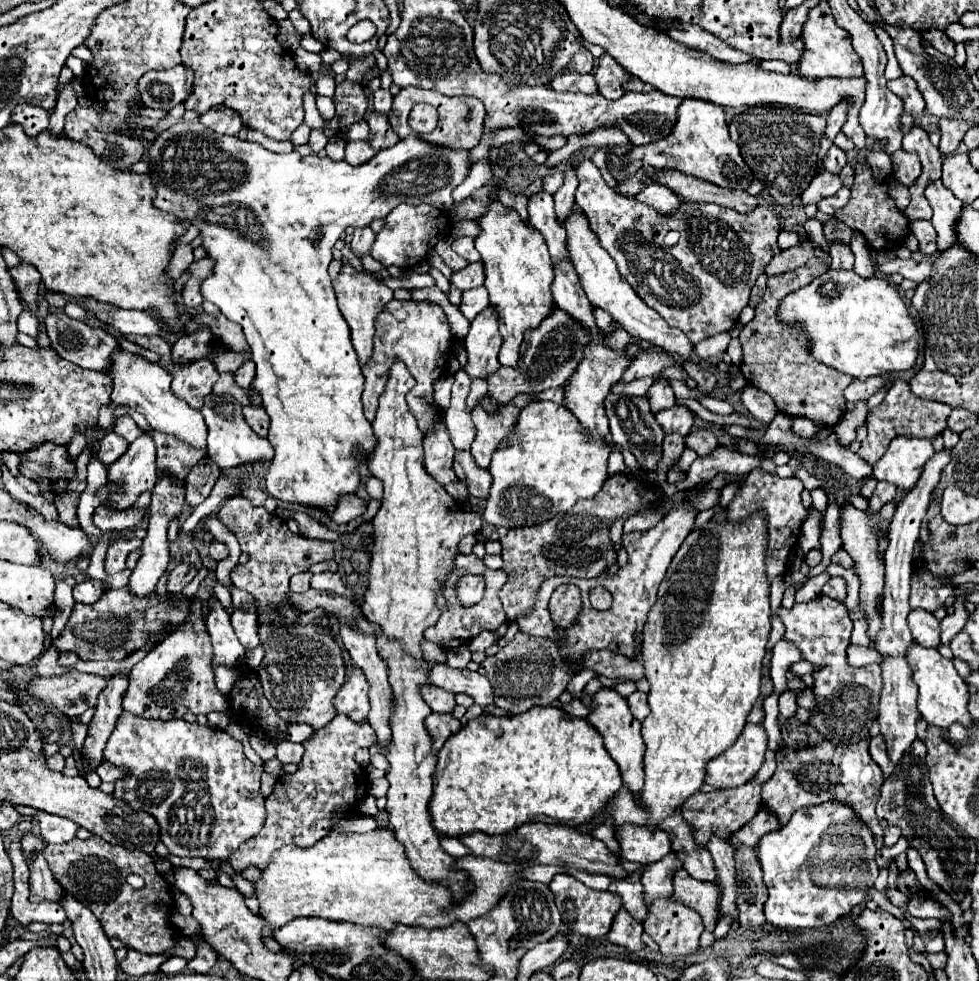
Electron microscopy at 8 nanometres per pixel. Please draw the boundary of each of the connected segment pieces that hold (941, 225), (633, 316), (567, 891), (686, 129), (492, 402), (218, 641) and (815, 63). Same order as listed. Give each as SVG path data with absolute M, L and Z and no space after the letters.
M940 180L932 182L924 194L934 210L932 224L938 232L936 248L948 250L948 246L956 244L956 222L962 214L962 202L952 192L948 192Z
M574 210L570 214L570 218L564 222L566 232L568 232L568 250L574 262L574 268L580 276L580 284L588 296L588 300L592 302L592 306L598 306L602 310L606 310L616 322L622 324L622 328L638 338L638 340L646 340L650 344L654 344L656 348L668 352L668 354L678 354L684 360L694 360L694 344L686 338L686 334L682 330L676 330L672 326L668 326L664 322L664 318L660 318L660 314L656 314L650 306L646 306L638 294L634 294L632 286L628 286L628 282L624 282L618 274L616 262L608 256L608 252L600 246L596 234L592 234L590 226L588 226L588 218L584 218L582 212Z
M556 874L550 882L550 890L554 892L556 908L560 910L564 926L570 928L572 932L582 934L582 936L590 936L590 938L606 936L610 932L610 926L612 926L616 912L622 908L620 896L616 896L608 890L602 892L602 890L588 888L580 880L576 880L574 876L568 876L568 874Z
M686 98L680 104L678 122L670 136L648 146L636 146L626 158L628 162L642 160L644 166L654 166L660 170L662 168L680 170L688 176L712 182L722 188L732 188L732 190L748 190L748 186L754 180L754 174L746 166L738 144L732 142L728 134L728 122L724 120L722 106L716 106L704 100L694 100L694 98Z
M554 310L552 316L548 316L536 330L526 334L524 340L524 350L520 358L520 366L510 368L500 366L498 372L490 374L488 380L488 392L484 398L478 400L478 404L490 412L496 414L500 406L506 406L516 398L518 394L538 394L548 388L558 388L566 382L566 378L576 370L580 358L582 358L582 348L588 344L588 334L586 330L574 322L566 312Z
M212 600L212 612L206 618L206 630L212 642L212 664L216 666L238 666L244 660L244 646L238 642L234 628L230 624L230 616L222 608L218 600Z
M820 2L816 8L810 10L810 16L804 24L802 30L802 38L806 44L804 56L798 62L798 74L804 78L856 78L862 76L862 60L860 56L854 52L852 48L852 40L848 38L848 32L844 28L840 28L830 12L828 2Z

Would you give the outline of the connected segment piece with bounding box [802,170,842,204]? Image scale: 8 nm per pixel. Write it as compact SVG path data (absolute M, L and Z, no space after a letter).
M822 170L820 174L816 174L814 182L808 186L808 190L804 190L802 194L802 204L810 204L810 202L820 202L826 196L836 194L842 188L842 180L838 174L828 174L826 170Z

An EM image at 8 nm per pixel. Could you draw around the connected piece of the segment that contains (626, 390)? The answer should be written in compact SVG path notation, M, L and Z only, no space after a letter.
M644 378L644 380L634 380L632 384L624 384L624 382L618 382L612 392L616 394L630 394L630 396L646 396L650 384L656 382L656 378Z

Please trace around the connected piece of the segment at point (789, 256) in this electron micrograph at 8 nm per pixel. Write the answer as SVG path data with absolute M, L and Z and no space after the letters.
M802 238L800 244L780 252L776 258L772 258L772 262L766 266L766 274L768 276L776 276L776 274L782 274L786 270L794 270L798 266L804 266L806 260L810 260L814 256L814 246L810 244L810 240Z

